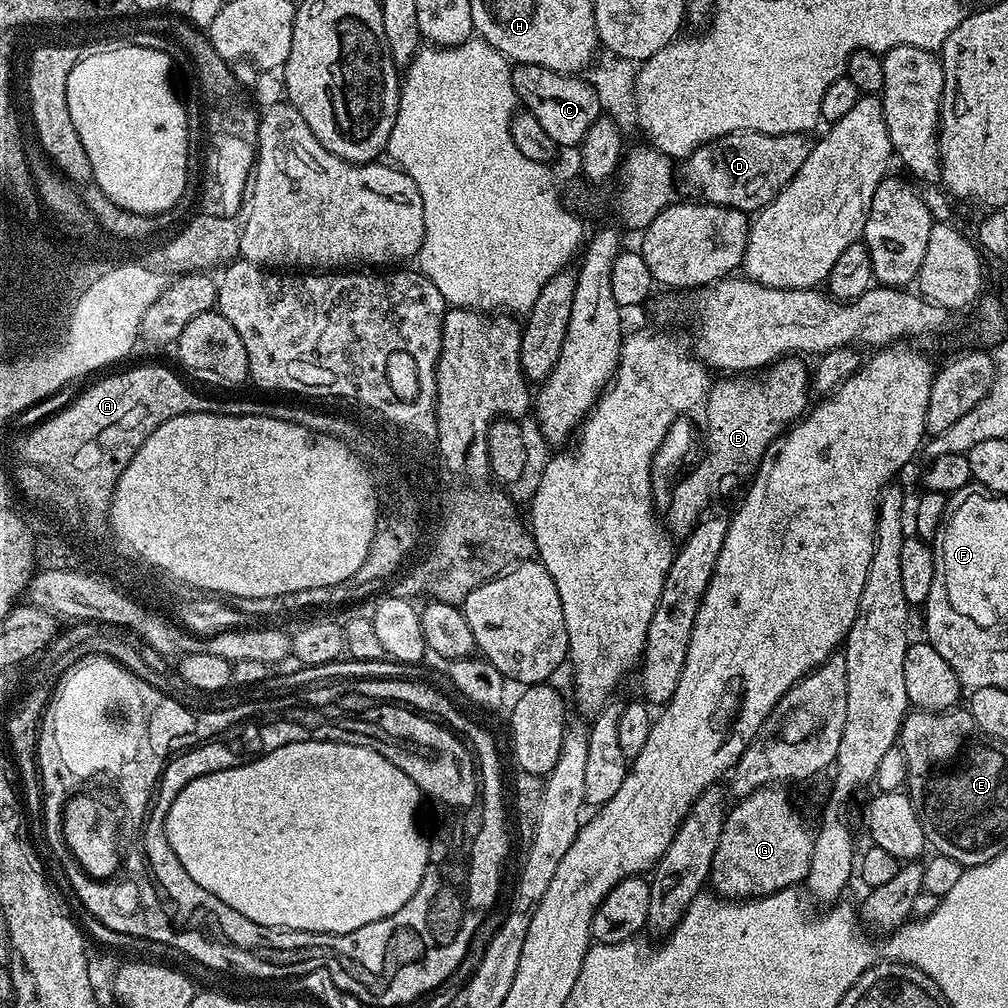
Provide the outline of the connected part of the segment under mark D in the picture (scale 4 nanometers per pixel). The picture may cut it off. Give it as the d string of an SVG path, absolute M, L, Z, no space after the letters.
M731 132L688 153L682 172L682 184L705 204L733 208L755 214L802 170L802 162L810 158L813 141L803 132L771 136L765 132Z

